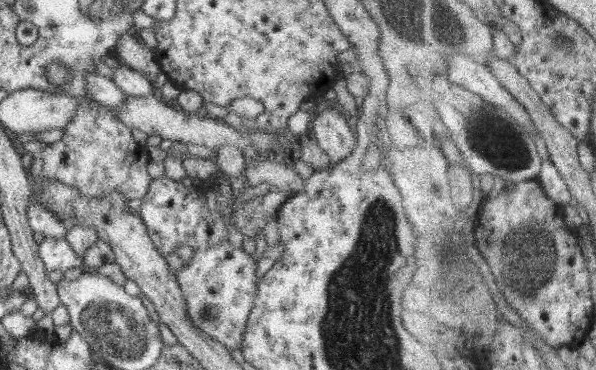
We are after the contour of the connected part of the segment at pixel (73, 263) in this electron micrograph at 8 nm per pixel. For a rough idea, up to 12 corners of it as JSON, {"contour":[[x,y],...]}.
{"contour":[[45,237],[38,256],[47,270],[84,263],[65,238]]}

